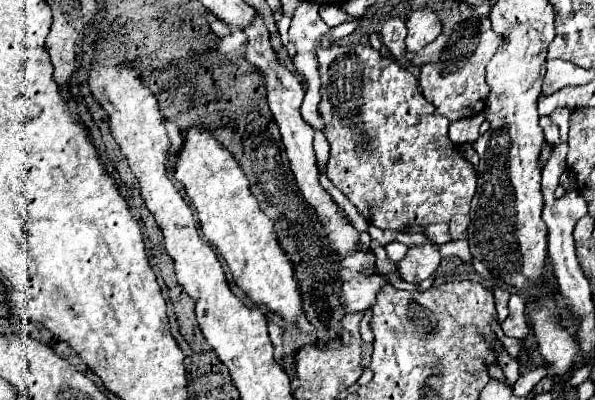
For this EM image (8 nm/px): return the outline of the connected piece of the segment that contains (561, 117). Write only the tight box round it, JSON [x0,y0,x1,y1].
[549,106,571,142]

